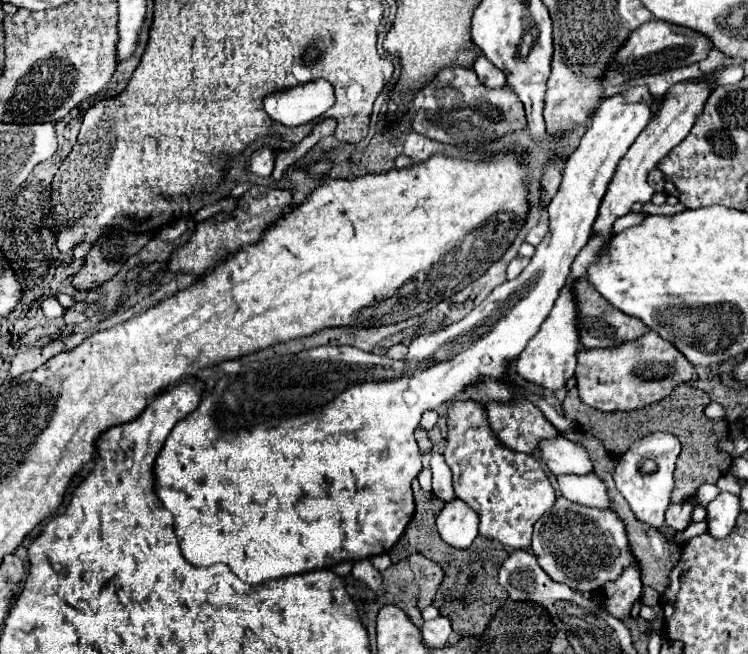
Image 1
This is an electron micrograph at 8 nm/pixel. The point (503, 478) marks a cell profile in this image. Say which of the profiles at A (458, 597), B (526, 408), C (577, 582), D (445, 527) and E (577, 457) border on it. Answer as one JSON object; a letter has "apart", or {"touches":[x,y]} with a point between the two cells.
{"A":{"touches":[493,539]},"B":{"touches":[499,440]},"C":{"touches":[538,519]},"D":{"touches":[471,509]},"E":{"touches":[541,462]}}

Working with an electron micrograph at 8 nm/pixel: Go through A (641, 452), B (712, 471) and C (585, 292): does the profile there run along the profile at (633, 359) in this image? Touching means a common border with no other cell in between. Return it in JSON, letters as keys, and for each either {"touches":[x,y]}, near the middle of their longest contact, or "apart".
{"A":"apart","B":{"touches":[626,410]},"C":{"touches":[614,345]}}

